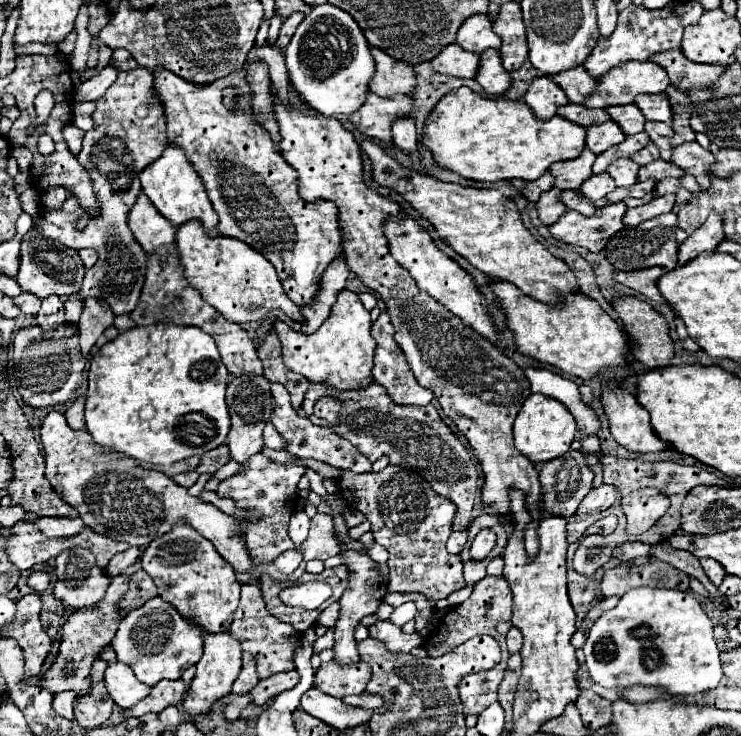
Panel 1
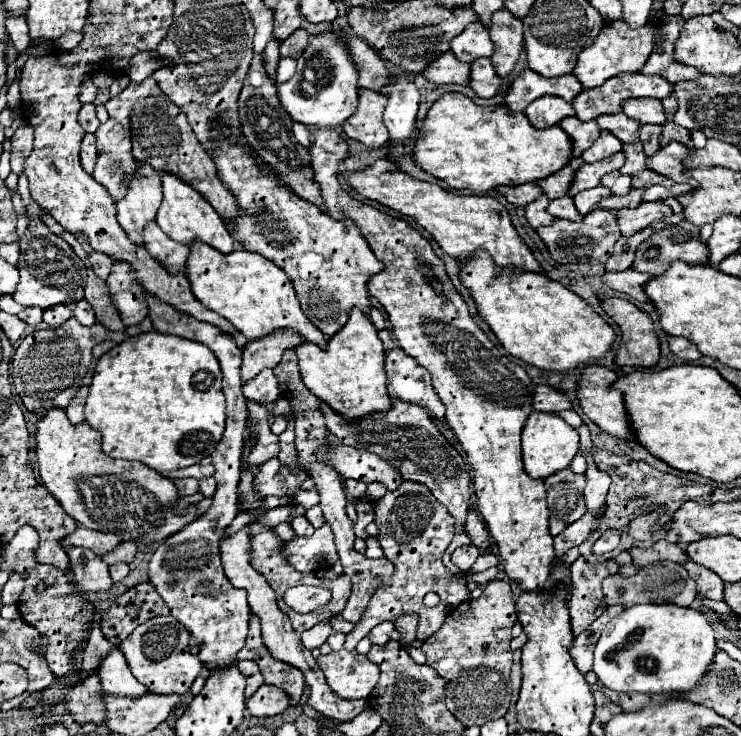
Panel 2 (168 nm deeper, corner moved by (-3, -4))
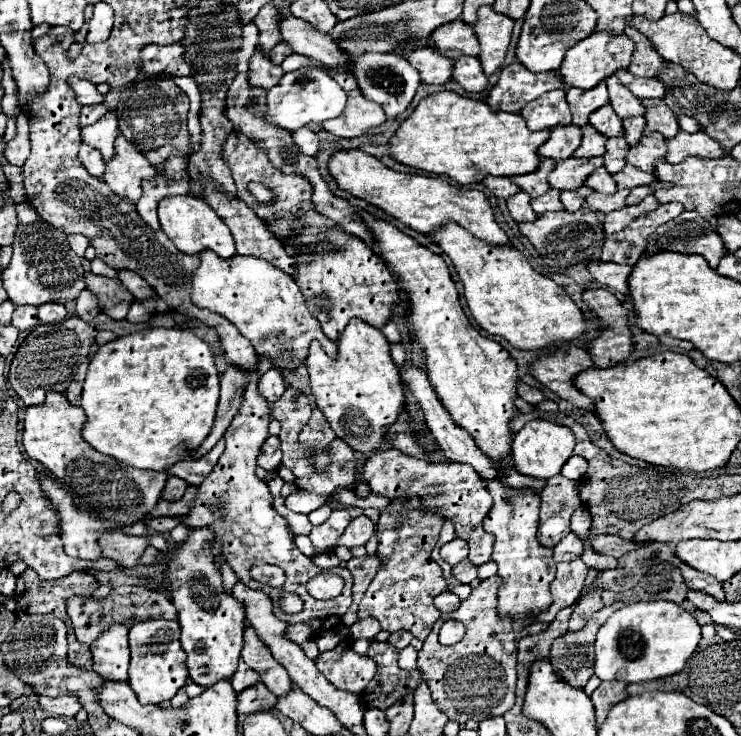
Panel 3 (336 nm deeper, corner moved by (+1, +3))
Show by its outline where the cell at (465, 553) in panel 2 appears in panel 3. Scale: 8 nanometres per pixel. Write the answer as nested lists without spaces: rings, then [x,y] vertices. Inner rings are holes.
[[[455,538],[453,542],[443,544],[443,546],[441,546],[441,558],[443,558],[447,564],[451,564],[451,566],[463,562],[463,560],[467,558],[467,544],[465,544],[465,540]]]

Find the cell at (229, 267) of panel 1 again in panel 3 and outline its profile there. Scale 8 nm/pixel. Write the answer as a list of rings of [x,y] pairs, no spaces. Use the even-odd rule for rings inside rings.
[[[203,250],[199,254],[199,268],[193,272],[193,294],[191,300],[193,304],[197,304],[199,308],[209,308],[211,312],[217,312],[221,316],[225,316],[229,322],[233,322],[239,332],[251,340],[255,352],[259,356],[269,356],[273,366],[277,368],[295,368],[297,364],[303,364],[309,344],[311,340],[319,340],[323,350],[333,358],[337,356],[337,344],[331,342],[323,332],[319,322],[309,314],[303,294],[299,292],[297,284],[293,284],[293,278],[289,274],[285,274],[283,270],[275,268],[273,264],[269,264],[267,260],[261,258],[253,258],[253,256],[231,256],[231,258],[221,258],[217,256],[213,250]]]

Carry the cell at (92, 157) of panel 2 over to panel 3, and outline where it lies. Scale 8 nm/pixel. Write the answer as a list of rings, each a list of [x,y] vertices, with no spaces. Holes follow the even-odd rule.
[[[81,144],[81,148],[79,148],[79,160],[81,160],[81,164],[87,168],[87,172],[89,174],[93,174],[93,176],[97,176],[97,178],[101,178],[103,176],[103,172],[105,172],[105,162],[101,160],[101,152],[97,152],[95,148],[91,148],[89,144]]]

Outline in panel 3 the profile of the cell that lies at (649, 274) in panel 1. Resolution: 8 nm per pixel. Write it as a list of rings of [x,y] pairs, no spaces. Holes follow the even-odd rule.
[[[593,260],[589,262],[589,272],[591,276],[603,284],[603,286],[609,286],[617,292],[623,292],[623,294],[629,294],[629,274],[631,274],[633,266],[623,266],[623,264],[611,264],[611,262],[599,262],[599,260]]]

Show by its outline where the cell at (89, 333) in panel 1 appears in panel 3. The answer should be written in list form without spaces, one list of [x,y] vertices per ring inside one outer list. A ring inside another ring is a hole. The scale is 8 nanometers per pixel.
[[[85,272],[83,278],[87,290],[91,290],[97,296],[103,314],[107,314],[113,320],[123,320],[127,316],[129,302],[133,302],[133,296],[123,288],[123,284],[117,278],[105,278],[93,272]]]

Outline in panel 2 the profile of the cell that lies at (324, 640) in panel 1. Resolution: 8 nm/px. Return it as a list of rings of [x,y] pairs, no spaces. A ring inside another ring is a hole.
[[[405,481],[399,489],[387,491],[387,495],[375,503],[375,523],[381,531],[379,543],[385,551],[385,557],[395,565],[395,571],[393,577],[373,593],[373,599],[369,601],[365,615],[347,635],[347,649],[355,649],[355,645],[363,637],[367,637],[375,625],[383,621],[395,623],[399,615],[417,615],[421,625],[417,627],[417,639],[425,641],[443,625],[447,617],[447,605],[459,605],[469,599],[467,579],[461,579],[461,575],[453,575],[441,563],[441,557],[453,539],[453,517],[445,511],[445,507],[433,497],[433,493],[427,487],[423,487],[421,483]],[[429,591],[441,597],[441,601],[433,609],[423,605],[423,597]]]

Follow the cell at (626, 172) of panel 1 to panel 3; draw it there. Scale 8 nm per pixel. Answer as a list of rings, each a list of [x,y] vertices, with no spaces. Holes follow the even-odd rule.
[[[603,166],[597,168],[597,172],[593,172],[589,176],[589,180],[585,180],[585,184],[597,192],[605,192],[605,194],[613,194],[617,192],[617,182],[613,180],[613,174],[609,174]]]

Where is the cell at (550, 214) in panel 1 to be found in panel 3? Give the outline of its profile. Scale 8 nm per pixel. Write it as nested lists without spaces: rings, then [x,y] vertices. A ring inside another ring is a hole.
[[[519,192],[517,196],[511,196],[507,200],[507,208],[509,208],[515,222],[533,222],[533,220],[537,220],[537,214],[533,212],[529,202],[531,202],[531,196],[527,192]]]

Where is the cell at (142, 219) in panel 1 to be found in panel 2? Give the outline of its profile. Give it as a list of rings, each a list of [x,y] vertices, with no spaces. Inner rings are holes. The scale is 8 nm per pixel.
[[[139,163],[139,171],[127,181],[125,197],[115,203],[119,225],[127,231],[131,241],[143,243],[143,227],[155,219],[161,199],[161,173]]]

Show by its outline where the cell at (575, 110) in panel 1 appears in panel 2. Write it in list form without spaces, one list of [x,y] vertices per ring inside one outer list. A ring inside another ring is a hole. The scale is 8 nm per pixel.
[[[569,117],[569,119],[563,119],[559,123],[559,127],[571,137],[571,143],[573,143],[573,157],[581,157],[581,153],[593,145],[593,141],[599,137],[601,129],[597,127],[595,121],[587,121],[587,123],[581,123],[577,117]]]

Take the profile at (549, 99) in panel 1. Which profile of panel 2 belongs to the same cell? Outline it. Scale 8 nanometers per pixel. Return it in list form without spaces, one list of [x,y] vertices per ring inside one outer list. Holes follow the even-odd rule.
[[[543,95],[525,109],[525,115],[535,129],[545,129],[545,127],[561,123],[561,119],[565,119],[565,117],[573,117],[575,111],[573,111],[571,103],[567,103],[565,99],[553,97],[553,95]]]

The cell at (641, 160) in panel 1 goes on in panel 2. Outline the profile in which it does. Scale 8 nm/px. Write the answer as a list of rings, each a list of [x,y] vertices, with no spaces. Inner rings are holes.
[[[623,143],[625,153],[625,165],[619,169],[623,175],[637,175],[647,161],[647,155],[643,153],[641,143]]]

